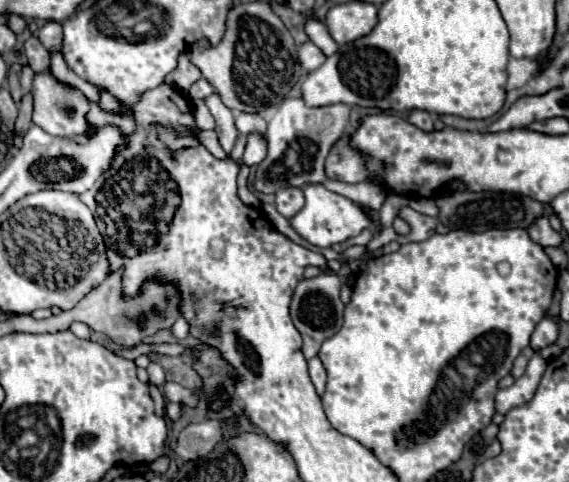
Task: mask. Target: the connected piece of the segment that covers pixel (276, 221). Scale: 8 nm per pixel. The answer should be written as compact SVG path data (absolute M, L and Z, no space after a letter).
M265 204L265 212L267 212L267 216L269 216L269 220L271 220L271 224L281 232L281 234L285 234L289 240L293 240L293 242L297 242L297 244L301 244L303 248L309 248L309 250L319 250L319 248L313 248L307 240L301 240L301 236L291 228L291 224L289 224L289 220L285 220L279 212L277 212L277 208L273 206L273 204Z

